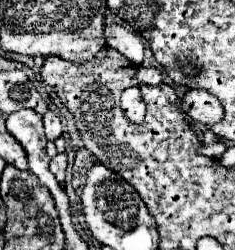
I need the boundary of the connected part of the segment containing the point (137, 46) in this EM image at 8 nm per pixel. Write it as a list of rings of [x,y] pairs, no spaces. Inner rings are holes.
[[[110,24],[110,26],[104,28],[104,38],[106,38],[106,46],[110,46],[110,48],[118,50],[120,54],[124,54],[130,62],[142,64],[144,42],[142,42],[140,36],[134,36],[132,32],[128,32],[120,24]]]

